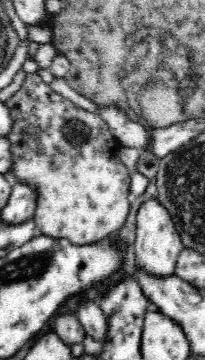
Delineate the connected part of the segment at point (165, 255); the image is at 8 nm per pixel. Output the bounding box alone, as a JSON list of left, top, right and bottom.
[133,198,183,279]

